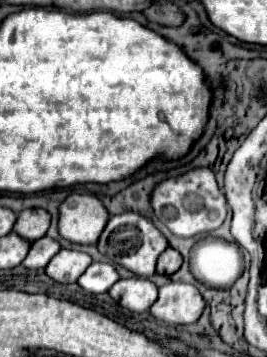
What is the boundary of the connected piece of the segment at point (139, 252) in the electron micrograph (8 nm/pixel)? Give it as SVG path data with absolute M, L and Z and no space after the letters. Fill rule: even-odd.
M121 213L121 215L111 215L99 241L97 249L103 255L103 259L111 265L121 265L135 273L137 277L151 277L155 273L155 261L159 253L163 253L169 247L165 235L157 231L157 227L145 219L139 213Z

